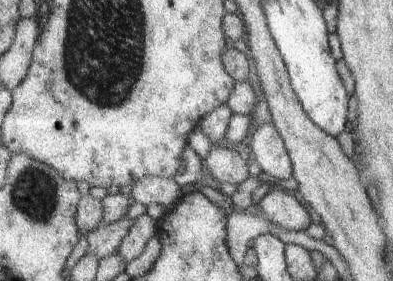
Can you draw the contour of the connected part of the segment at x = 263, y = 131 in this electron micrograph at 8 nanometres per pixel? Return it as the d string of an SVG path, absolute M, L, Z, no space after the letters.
M262 124L254 128L249 145L252 149L251 156L266 174L278 180L292 178L292 161L273 124Z

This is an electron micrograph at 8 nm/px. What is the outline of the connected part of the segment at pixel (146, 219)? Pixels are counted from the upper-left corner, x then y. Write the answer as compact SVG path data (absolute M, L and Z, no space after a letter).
M148 213L142 214L133 220L130 232L122 239L118 254L124 258L124 264L136 260L152 236L156 235L156 221Z

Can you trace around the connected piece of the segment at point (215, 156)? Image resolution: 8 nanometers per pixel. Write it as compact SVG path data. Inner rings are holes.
M213 145L203 164L206 164L204 169L208 175L212 175L217 182L239 185L249 177L247 163L236 151Z

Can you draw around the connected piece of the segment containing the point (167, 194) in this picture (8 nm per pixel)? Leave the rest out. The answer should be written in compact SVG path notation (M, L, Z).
M145 176L132 186L130 199L132 202L149 206L175 205L181 199L181 186L174 177Z

